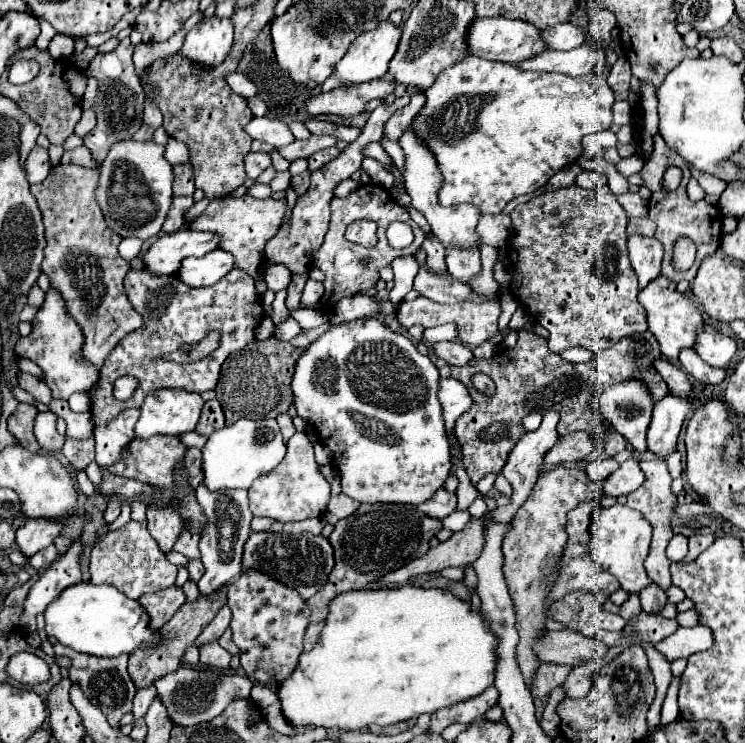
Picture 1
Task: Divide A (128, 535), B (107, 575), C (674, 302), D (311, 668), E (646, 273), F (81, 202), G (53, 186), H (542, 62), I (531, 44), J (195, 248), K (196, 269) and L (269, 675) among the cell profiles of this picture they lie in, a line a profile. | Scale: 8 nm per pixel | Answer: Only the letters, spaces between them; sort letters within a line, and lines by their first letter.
A B
C
D
E
F G
H
I
J
K
L

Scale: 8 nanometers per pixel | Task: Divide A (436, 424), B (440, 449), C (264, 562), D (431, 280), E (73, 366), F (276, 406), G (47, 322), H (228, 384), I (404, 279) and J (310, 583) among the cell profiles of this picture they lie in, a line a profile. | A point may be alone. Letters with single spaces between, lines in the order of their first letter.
A B
C J
D
E G
F H
I

